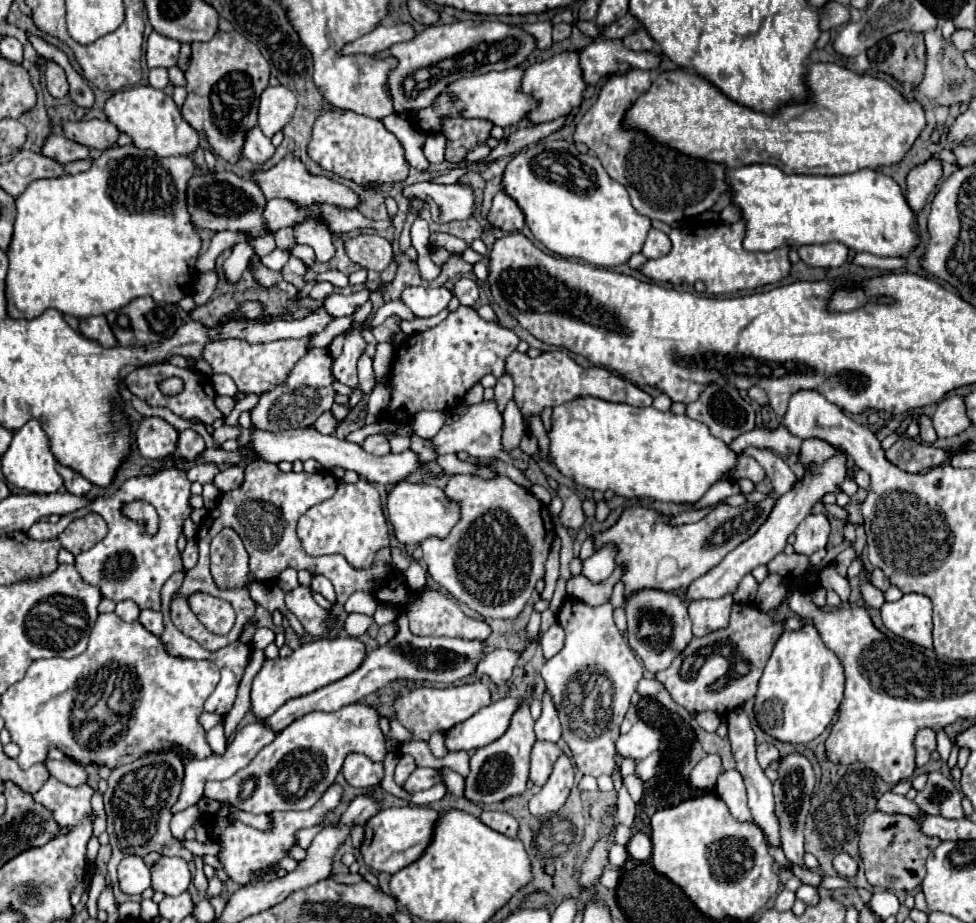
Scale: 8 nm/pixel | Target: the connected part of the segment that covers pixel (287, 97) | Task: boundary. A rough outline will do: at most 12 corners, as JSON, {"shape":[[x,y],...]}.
{"shape":[[268,86],[260,98],[258,126],[272,138],[292,118],[296,96]]}

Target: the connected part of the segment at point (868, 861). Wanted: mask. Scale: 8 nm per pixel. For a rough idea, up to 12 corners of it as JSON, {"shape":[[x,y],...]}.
{"shape":[[870,814],[860,858],[872,886],[920,888],[940,842],[910,816]]}

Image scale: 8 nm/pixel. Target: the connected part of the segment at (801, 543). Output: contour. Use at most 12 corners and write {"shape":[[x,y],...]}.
{"shape":[[810,514],[796,528],[794,550],[814,554],[828,542],[830,522]]}

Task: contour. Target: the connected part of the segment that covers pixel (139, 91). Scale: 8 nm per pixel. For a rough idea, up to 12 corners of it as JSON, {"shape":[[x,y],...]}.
{"shape":[[140,84],[104,112],[136,148],[192,156],[198,132],[162,90]]}

